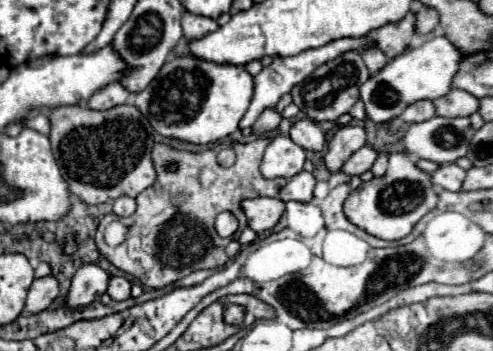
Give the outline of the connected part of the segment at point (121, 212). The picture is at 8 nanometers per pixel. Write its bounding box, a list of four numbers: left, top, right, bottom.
[114,196,136,216]

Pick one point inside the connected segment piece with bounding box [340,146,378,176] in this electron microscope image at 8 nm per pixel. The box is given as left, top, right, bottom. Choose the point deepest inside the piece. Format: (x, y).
(361, 161)

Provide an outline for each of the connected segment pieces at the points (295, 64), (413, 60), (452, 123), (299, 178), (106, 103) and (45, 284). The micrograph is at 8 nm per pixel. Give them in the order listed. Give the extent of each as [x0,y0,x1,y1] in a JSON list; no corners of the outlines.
[[240,36,376,128],[360,36,460,124],[404,116,476,164],[280,170,314,202],[86,84,130,110],[26,276,60,314]]

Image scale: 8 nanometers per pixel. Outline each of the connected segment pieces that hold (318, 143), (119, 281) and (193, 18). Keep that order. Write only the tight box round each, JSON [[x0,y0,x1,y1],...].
[[288,118,326,152],[108,276,130,300],[182,12,216,38]]

